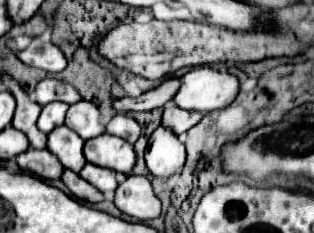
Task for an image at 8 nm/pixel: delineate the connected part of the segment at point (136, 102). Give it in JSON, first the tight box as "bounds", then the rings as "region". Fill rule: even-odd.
{"bounds":[113,79,179,113],"region":[[[169,79],[163,81],[157,89],[151,89],[139,97],[123,97],[113,101],[113,111],[115,113],[127,113],[127,111],[149,111],[155,107],[163,107],[179,89],[179,79]]]}

